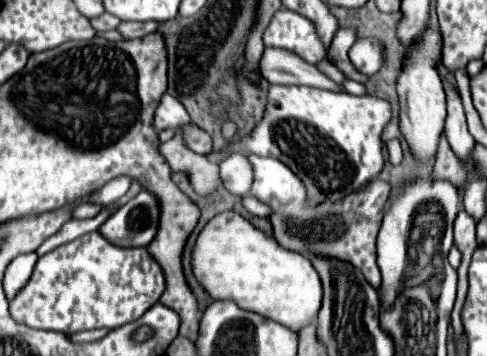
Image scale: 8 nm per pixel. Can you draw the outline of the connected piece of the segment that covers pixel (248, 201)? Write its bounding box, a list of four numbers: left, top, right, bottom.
[243,196,273,218]

